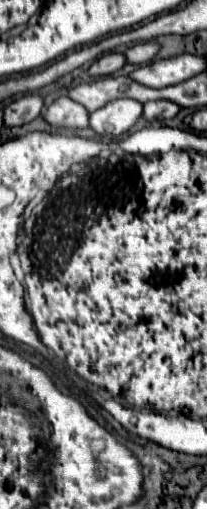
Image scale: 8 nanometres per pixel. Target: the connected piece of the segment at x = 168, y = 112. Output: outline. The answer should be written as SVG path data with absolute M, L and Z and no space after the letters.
M151 100L143 108L147 120L159 120L159 118L173 118L181 108L171 100Z

